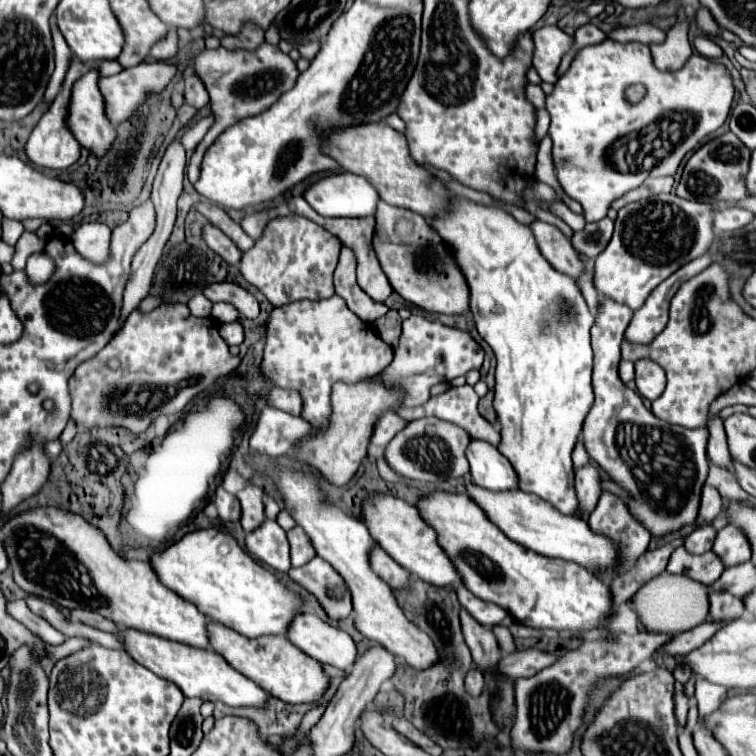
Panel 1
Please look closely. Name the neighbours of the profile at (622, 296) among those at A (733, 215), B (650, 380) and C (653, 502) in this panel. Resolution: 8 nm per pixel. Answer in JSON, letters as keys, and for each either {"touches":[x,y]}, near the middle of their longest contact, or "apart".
{"A":{"touches":[713,221]},"B":"apart","C":{"touches":[619,302]}}

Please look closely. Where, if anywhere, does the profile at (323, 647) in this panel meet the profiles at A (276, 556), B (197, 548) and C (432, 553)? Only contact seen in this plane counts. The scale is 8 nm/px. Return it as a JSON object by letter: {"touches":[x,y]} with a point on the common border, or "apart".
{"A":"apart","B":{"touches":[292,623]},"C":"apart"}

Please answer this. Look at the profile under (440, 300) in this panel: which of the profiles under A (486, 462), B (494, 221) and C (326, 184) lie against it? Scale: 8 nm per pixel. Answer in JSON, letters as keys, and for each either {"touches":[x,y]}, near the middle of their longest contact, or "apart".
{"A":"apart","B":{"touches":[456,261]},"C":{"touches":[376,208]}}

